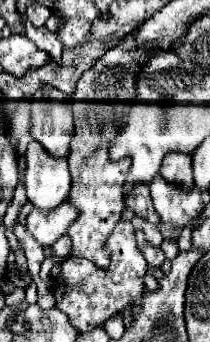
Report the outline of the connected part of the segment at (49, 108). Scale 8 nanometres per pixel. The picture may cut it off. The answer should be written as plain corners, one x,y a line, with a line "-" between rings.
42,86
36,94
36,100
32,100
32,136
38,140
54,158
66,158
70,152
70,140
74,134
74,124
72,124
72,110
68,102
56,102
56,100
66,100
68,96
52,86

